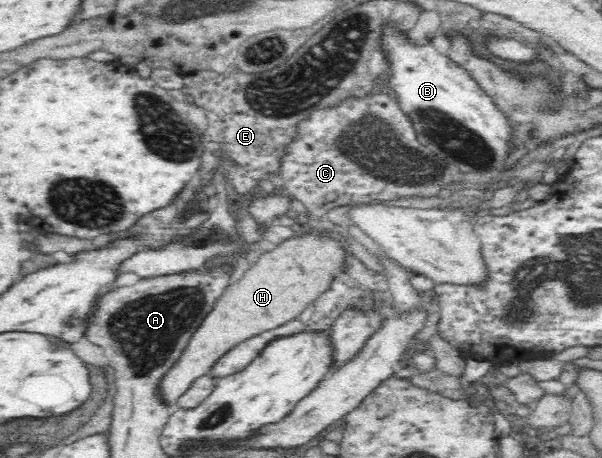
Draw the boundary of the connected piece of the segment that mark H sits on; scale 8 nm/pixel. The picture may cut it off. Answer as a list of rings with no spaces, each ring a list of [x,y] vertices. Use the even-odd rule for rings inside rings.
[[[297,234],[251,263],[249,269],[233,284],[228,284],[201,325],[193,331],[173,366],[158,379],[155,397],[166,408],[176,408],[181,395],[212,368],[233,346],[259,333],[275,329],[297,317],[304,308],[329,289],[330,282],[341,272],[343,246],[329,236]]]

